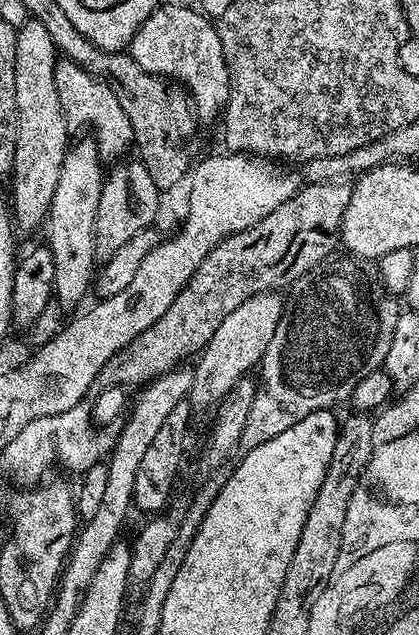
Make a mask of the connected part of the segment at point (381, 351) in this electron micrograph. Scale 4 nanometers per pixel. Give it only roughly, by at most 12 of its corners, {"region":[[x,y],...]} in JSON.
{"region":[[357,258],[317,265],[275,326],[239,443],[348,401],[402,305]]}

